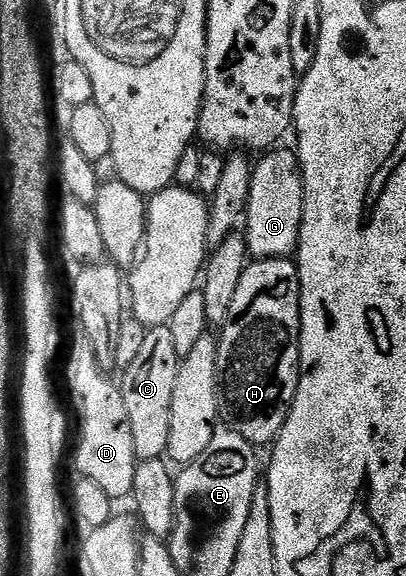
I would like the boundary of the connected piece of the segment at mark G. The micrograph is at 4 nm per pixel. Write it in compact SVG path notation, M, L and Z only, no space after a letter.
M271 149L262 156L260 163L254 164L249 185L249 201L245 216L245 238L247 254L252 260L285 259L294 256L299 250L299 234L301 233L301 217L303 216L303 174L298 154L294 150L279 151Z

